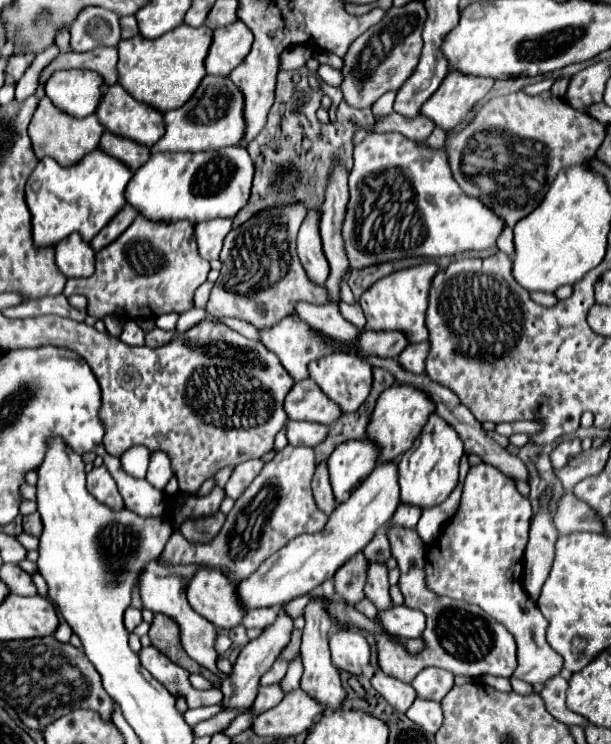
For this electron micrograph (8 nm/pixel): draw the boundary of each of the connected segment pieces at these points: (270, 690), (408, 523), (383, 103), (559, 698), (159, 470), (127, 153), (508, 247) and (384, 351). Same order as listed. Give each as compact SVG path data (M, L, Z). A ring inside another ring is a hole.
M280 682L270 684L270 686L260 686L258 698L256 698L256 702L254 702L252 708L254 708L256 714L260 714L260 712L264 712L268 708L274 708L282 698L284 698L284 692L280 688Z
M400 504L398 508L396 508L396 512L394 512L394 516L390 518L390 522L384 526L386 530L388 530L388 526L402 526L402 528L410 528L410 530L414 530L416 528L416 524L418 524L418 520L420 520L420 508L416 508L416 506L410 506L410 504Z
M386 92L374 106L372 106L372 114L376 120L388 116L392 112L392 104L394 104L394 92Z
M554 676L552 680L546 682L544 690L540 692L544 704L546 704L546 710L560 722L564 724L580 724L580 726L588 726L590 722L584 718L584 716L578 716L576 712L568 710L566 708L566 688L568 688L568 682L566 678L562 676Z
M156 450L152 452L150 456L150 466L148 466L148 474L146 474L146 480L158 488L158 490L164 490L166 482L174 476L172 472L172 464L170 464L170 456L162 450Z
M104 132L100 138L100 150L114 156L116 160L120 160L122 164L126 164L132 172L138 170L148 158L150 158L150 148L140 146L132 140L114 136L112 132Z
M504 226L502 230L502 236L498 236L498 248L506 254L512 254L514 252L514 244L512 244L512 230L508 226Z
M362 332L360 348L364 352L372 352L374 356L398 358L400 352L408 346L408 336L404 332Z

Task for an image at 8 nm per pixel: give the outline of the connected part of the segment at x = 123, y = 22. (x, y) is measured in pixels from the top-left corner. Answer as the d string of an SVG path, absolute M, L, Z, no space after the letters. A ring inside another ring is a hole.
M122 16L120 18L120 28L122 28L122 40L128 40L132 36L138 36L136 18L134 16Z

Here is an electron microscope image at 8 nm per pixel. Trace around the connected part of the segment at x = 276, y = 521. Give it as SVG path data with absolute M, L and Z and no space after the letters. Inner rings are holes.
M286 446L264 464L262 472L252 480L244 494L236 500L234 508L226 516L226 524L210 544L192 544L174 532L160 556L166 564L208 564L226 566L230 570L230 580L244 580L258 570L258 566L280 548L284 548L292 538L300 534L320 532L326 524L324 512L314 504L310 490L310 480L316 472L314 450L308 446Z

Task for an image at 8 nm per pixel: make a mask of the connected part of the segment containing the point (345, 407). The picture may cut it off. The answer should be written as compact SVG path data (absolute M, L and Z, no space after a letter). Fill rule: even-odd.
M352 352L324 356L310 364L310 378L336 402L342 412L356 412L372 388L372 368Z

